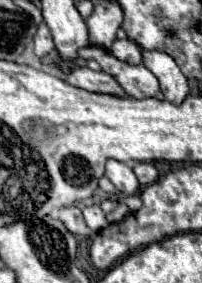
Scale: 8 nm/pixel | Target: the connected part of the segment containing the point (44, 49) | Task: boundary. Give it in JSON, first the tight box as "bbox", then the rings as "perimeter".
{"bbox":[34,23,54,57],"perimeter":[[[40,23],[40,27],[38,27],[38,33],[34,37],[34,51],[38,57],[44,57],[50,51],[54,51],[54,41],[52,41],[52,35],[50,35],[50,29],[46,23]]]}

